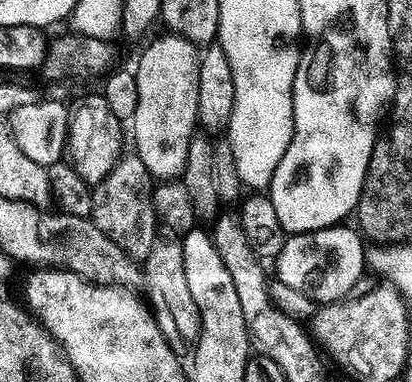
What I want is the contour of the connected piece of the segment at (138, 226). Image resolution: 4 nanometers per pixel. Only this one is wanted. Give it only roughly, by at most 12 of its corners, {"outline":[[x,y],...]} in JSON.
{"outline":[[122,156],[93,187],[93,223],[134,260],[159,236],[155,179]]}

